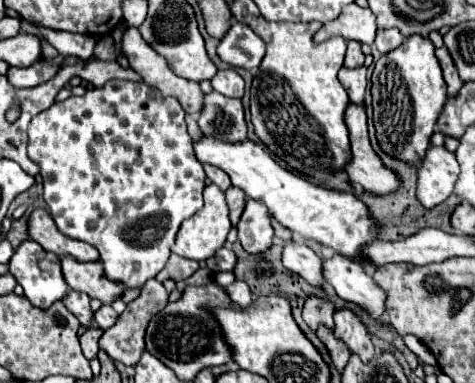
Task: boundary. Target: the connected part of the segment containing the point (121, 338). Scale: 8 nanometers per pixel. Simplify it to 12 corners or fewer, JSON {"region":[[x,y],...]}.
{"region":[[148,281],[104,331],[112,359],[134,367],[144,353],[144,331],[168,303],[164,285]]}

